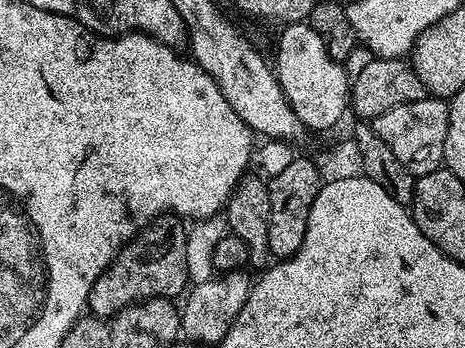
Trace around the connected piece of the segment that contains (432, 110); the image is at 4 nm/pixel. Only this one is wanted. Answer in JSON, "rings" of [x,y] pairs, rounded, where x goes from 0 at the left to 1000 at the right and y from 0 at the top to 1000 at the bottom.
{"rings":[[[918,282],[826,316],[826,328],[800,348],[800,362],[809,385],[826,397],[826,411],[843,431],[843,443],[852,443],[852,454],[860,454],[860,466],[897,511],[953,480],[955,408],[966,348],[966,296],[951,282]]]}

